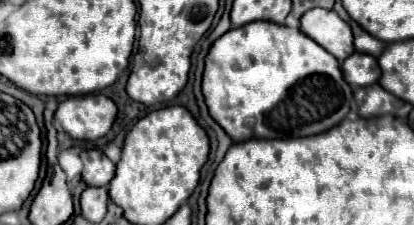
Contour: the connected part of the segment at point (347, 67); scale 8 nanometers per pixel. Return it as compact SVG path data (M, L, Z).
M353 52L345 62L343 62L343 76L345 82L351 86L365 86L365 84L375 84L381 70L377 64L377 58L361 52Z

